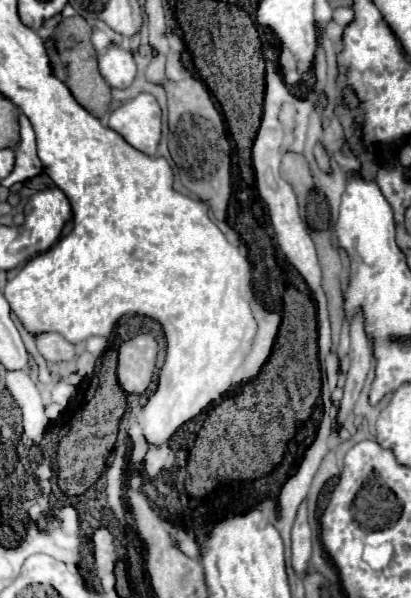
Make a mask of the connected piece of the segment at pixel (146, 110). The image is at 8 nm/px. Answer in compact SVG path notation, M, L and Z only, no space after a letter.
M110 88L111 102L108 107L110 122L108 122L108 126L112 130L116 130L132 148L136 148L136 150L140 150L140 152L144 152L148 156L154 156L162 137L162 114L156 98L152 94L140 94L130 102L116 102L112 98L112 90L120 89Z

